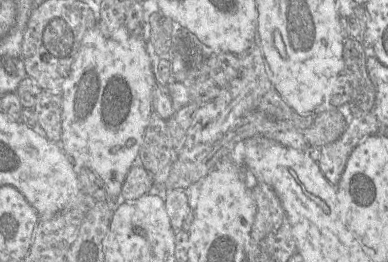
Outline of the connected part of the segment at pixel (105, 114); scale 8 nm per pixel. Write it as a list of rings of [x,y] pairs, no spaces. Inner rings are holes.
[[[99,25],[89,29],[64,81],[62,96],[62,135],[59,145],[77,167],[87,167],[103,181],[106,201],[116,200],[123,182],[139,156],[144,133],[152,112],[154,73],[146,42],[139,35],[116,41],[103,34]]]

